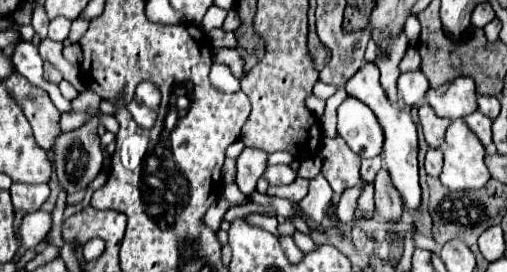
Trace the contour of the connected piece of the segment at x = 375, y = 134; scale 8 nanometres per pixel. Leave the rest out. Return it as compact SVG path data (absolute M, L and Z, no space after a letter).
M347 96L337 110L337 118L337 132L355 154L361 158L381 154L383 130L369 106L353 96Z

